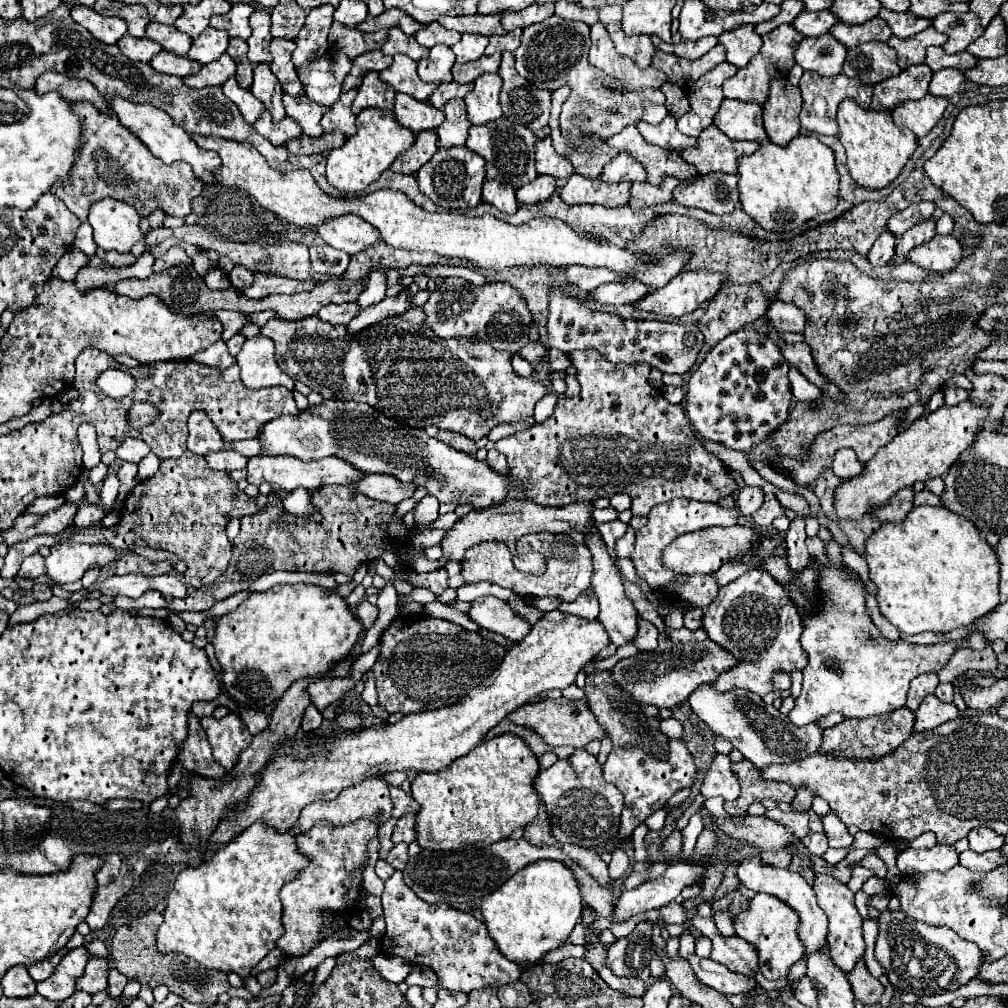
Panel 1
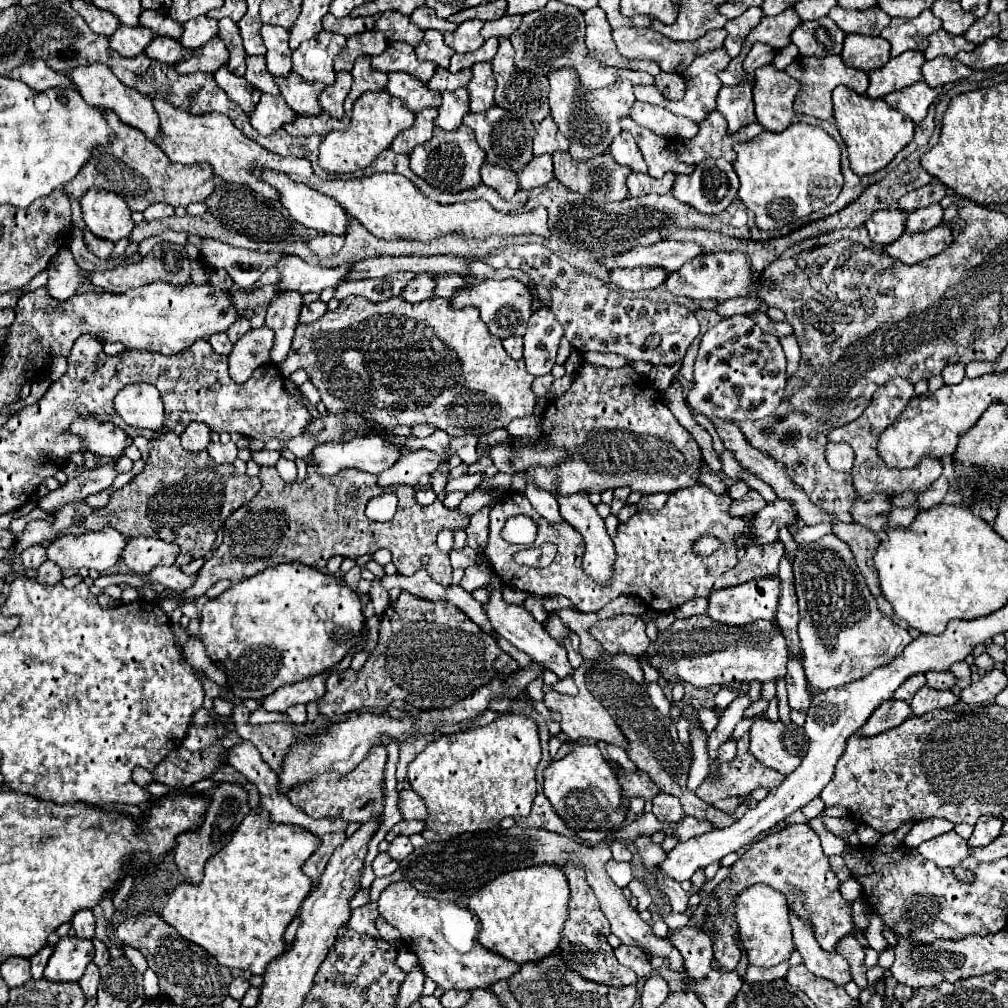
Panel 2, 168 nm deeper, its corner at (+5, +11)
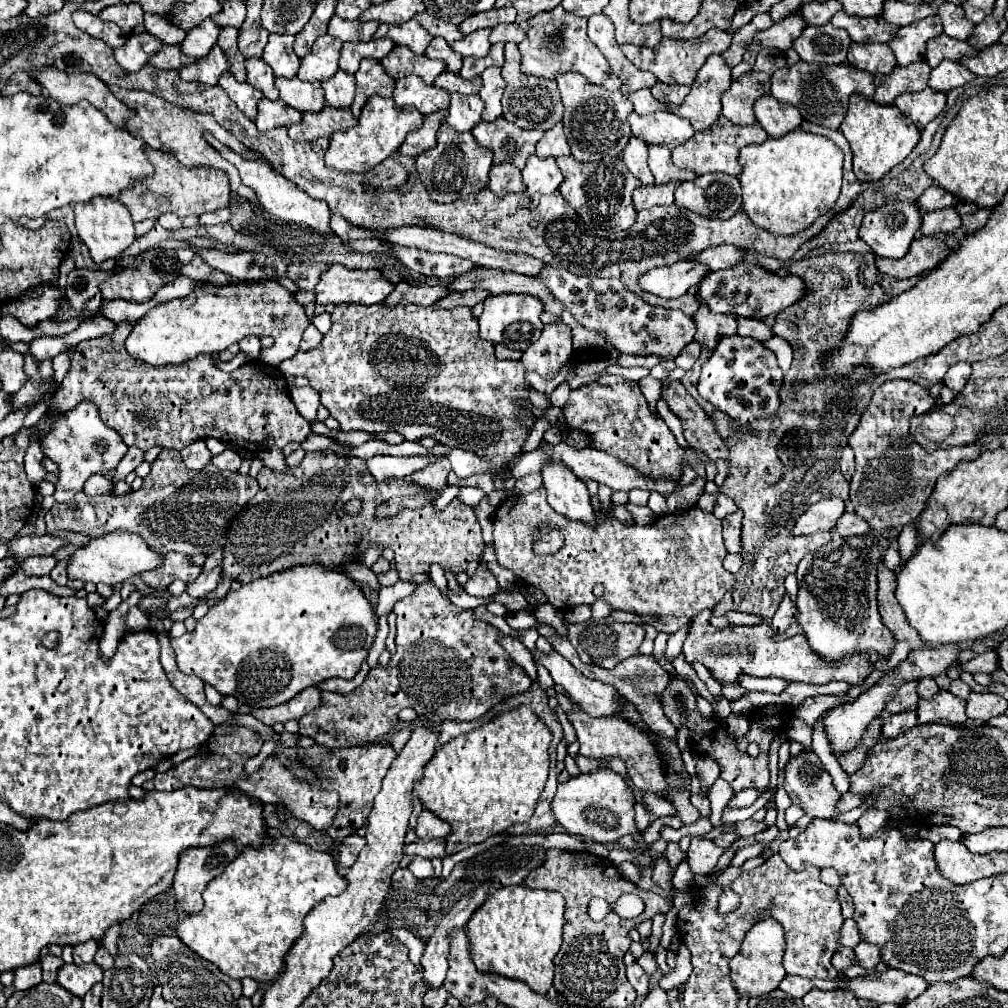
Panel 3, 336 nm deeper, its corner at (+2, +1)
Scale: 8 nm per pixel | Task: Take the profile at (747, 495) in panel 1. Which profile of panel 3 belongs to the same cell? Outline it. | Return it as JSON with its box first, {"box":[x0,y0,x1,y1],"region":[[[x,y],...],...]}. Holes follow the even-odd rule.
{"box":[713,494,737,520],"region":[[[719,494],[717,496],[717,504],[715,504],[715,510],[713,510],[713,514],[717,518],[723,520],[727,514],[733,514],[735,510],[737,510],[737,504],[729,496],[725,496],[725,494]]]}

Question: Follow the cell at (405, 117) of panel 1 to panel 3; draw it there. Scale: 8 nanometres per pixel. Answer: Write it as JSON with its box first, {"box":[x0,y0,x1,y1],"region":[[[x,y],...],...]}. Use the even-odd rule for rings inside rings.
{"box":[393,76,449,114],"region":[[[405,76],[397,80],[393,100],[399,108],[413,106],[421,114],[433,114],[449,108],[449,94],[425,84],[423,80],[419,80],[419,76]]]}

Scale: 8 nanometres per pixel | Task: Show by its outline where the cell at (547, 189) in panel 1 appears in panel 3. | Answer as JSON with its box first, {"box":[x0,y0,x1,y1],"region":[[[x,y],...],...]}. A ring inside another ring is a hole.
{"box":[523,156,563,194],"region":[[[531,156],[523,168],[523,182],[527,186],[527,194],[553,194],[563,182],[563,174],[553,158],[541,160]]]}

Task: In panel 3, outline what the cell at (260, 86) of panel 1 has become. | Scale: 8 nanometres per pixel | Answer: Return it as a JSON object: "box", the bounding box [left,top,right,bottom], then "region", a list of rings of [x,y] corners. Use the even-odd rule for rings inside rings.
{"box":[245,58,279,100],"region":[[[249,58],[245,62],[245,66],[247,66],[247,82],[253,84],[255,88],[259,88],[265,98],[279,100],[279,92],[273,84],[275,76],[273,76],[271,68],[261,58]]]}

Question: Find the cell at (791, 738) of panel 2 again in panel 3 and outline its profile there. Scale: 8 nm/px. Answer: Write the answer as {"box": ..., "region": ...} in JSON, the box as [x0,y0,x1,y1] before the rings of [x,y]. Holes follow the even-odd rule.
{"box":[783,750,839,820],"region":[[[813,750],[789,756],[783,772],[783,788],[787,790],[791,802],[801,806],[807,816],[827,820],[837,814],[835,804],[839,794],[835,792],[831,776]]]}

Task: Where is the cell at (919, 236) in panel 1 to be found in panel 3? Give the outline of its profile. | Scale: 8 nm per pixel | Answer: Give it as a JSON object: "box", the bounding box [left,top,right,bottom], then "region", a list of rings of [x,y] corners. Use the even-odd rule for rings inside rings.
{"box":[921,208,961,236],"region":[[[943,208],[935,212],[923,214],[923,224],[921,224],[921,234],[923,236],[933,236],[937,232],[953,232],[959,228],[961,218],[955,212],[955,208]]]}

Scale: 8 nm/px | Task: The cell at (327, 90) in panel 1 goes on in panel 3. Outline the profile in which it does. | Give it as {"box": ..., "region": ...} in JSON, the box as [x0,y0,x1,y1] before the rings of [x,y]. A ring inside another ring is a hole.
{"box":[297,34,341,82],"region":[[[329,34],[321,36],[315,44],[309,56],[301,60],[301,68],[297,78],[305,82],[323,82],[337,74],[339,66],[337,60],[341,56],[341,42],[331,38]]]}

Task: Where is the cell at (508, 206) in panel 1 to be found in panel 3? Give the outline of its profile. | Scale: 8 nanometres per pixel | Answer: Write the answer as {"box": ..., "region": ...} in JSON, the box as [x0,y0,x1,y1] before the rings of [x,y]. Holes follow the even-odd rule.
{"box":[487,164,525,196],"region":[[[493,164],[491,170],[489,170],[489,184],[487,184],[487,188],[495,196],[525,192],[525,184],[521,180],[521,172],[517,168],[511,168],[511,164],[501,164],[501,166]]]}

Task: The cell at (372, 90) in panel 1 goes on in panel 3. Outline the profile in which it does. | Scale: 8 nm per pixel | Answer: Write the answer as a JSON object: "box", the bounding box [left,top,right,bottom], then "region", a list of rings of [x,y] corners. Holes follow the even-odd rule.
{"box":[351,60,395,118],"region":[[[361,60],[361,68],[357,70],[355,78],[357,78],[357,94],[355,94],[355,100],[351,106],[351,112],[355,118],[359,118],[363,104],[373,94],[379,94],[383,98],[391,98],[391,94],[393,94],[395,80],[391,80],[391,76],[385,74],[381,62],[377,62],[377,60]]]}

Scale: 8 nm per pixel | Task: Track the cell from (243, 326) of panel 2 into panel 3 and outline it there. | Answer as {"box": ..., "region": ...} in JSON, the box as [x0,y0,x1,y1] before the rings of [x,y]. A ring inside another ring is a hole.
{"box":[239,336,261,358],"region":[[[247,336],[239,342],[239,348],[243,352],[247,352],[251,358],[257,358],[259,352],[261,352],[261,344],[259,344],[259,338],[257,336]]]}

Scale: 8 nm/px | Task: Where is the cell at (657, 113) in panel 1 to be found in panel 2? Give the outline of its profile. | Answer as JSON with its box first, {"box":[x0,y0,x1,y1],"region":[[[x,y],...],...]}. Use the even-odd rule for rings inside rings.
{"box":[548,68,636,160],"region":[[[570,68],[552,70],[548,78],[550,78],[550,110],[560,132],[570,140],[570,156],[574,160],[588,160],[598,154],[604,154],[612,144],[614,136],[598,136],[598,134],[610,132],[608,128],[620,128],[618,124],[620,118],[630,114],[630,108],[636,100],[632,92],[632,82],[624,80],[584,94],[578,90],[580,80],[576,78],[576,72],[572,72]],[[586,128],[590,128],[590,134],[596,136],[586,136]]]}

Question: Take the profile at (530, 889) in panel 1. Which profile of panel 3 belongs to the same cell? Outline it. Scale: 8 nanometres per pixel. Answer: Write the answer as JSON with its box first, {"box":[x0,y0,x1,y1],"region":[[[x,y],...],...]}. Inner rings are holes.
{"box":[467,886,565,994],"region":[[[507,886],[495,890],[467,922],[471,958],[481,972],[523,980],[533,992],[547,994],[553,986],[553,958],[563,942],[565,900],[559,892]]]}

